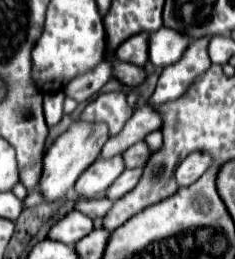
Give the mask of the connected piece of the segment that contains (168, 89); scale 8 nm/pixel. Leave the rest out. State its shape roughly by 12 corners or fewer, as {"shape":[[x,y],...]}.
{"shape":[[209,37],[191,41],[177,63],[163,69],[149,105],[181,97],[209,69]]}

